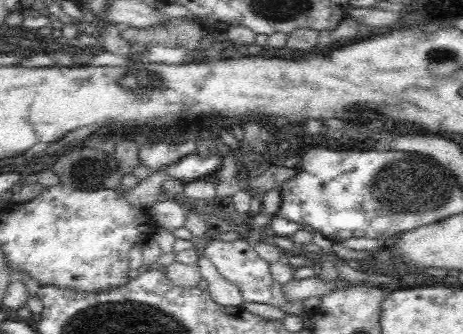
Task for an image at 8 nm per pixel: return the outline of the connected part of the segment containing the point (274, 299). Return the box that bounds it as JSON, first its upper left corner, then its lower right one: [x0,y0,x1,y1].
[200,235,305,316]

